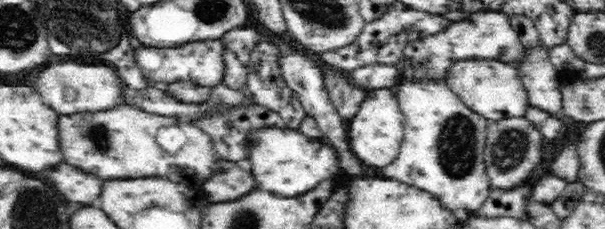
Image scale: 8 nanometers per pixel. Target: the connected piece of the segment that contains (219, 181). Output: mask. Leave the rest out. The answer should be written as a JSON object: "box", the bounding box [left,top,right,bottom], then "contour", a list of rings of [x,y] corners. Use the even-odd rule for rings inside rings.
{"box":[203,160,257,204],"contour":[[[231,160],[224,163],[224,172],[205,182],[203,191],[209,193],[210,204],[225,204],[239,201],[257,190],[253,175],[239,169]]]}

